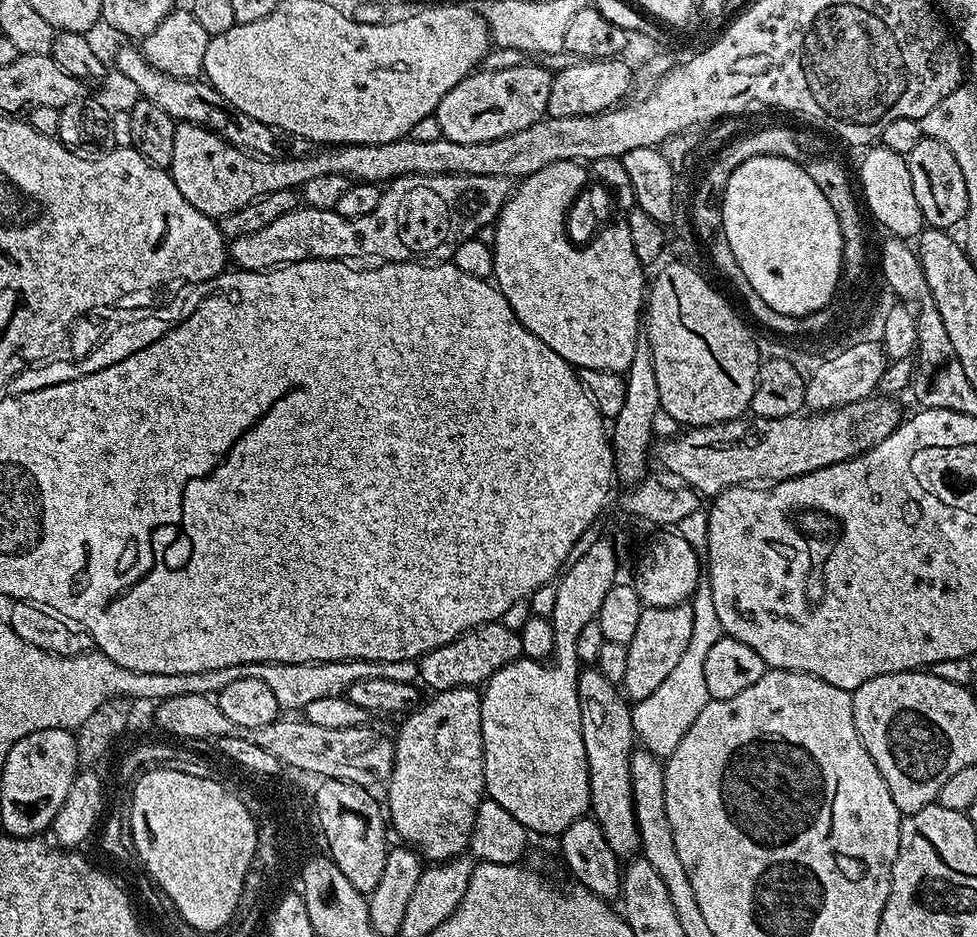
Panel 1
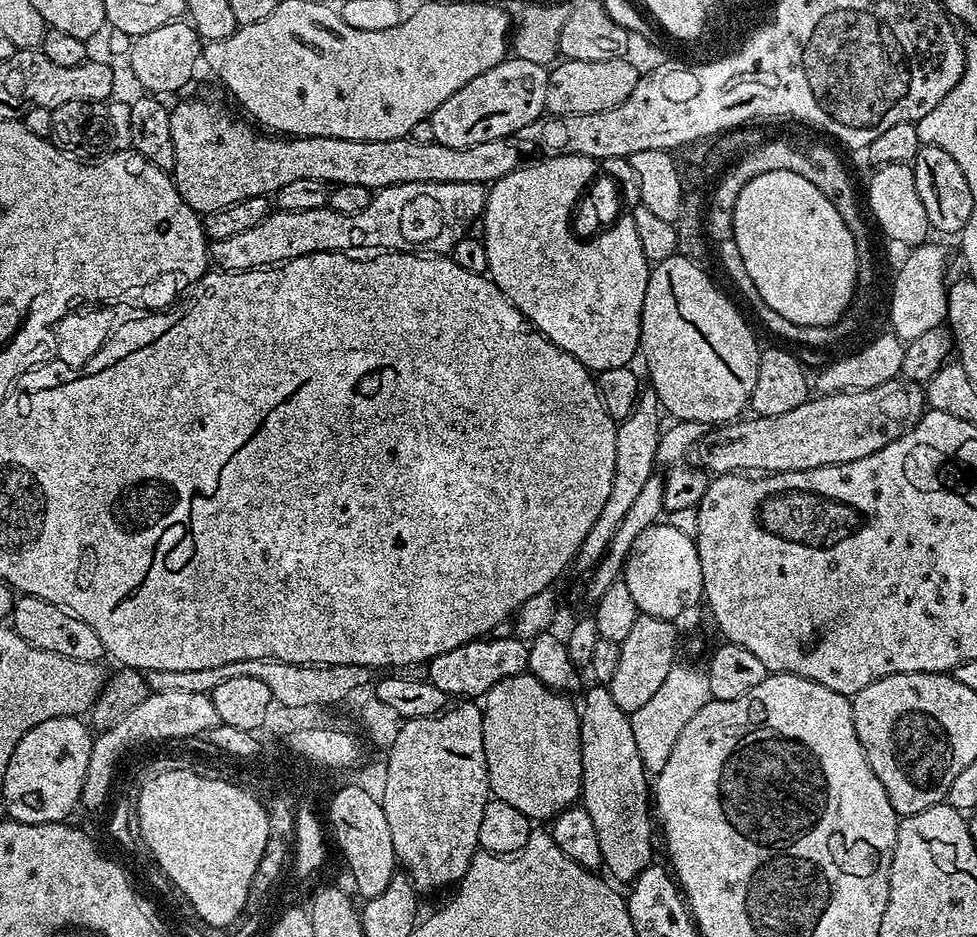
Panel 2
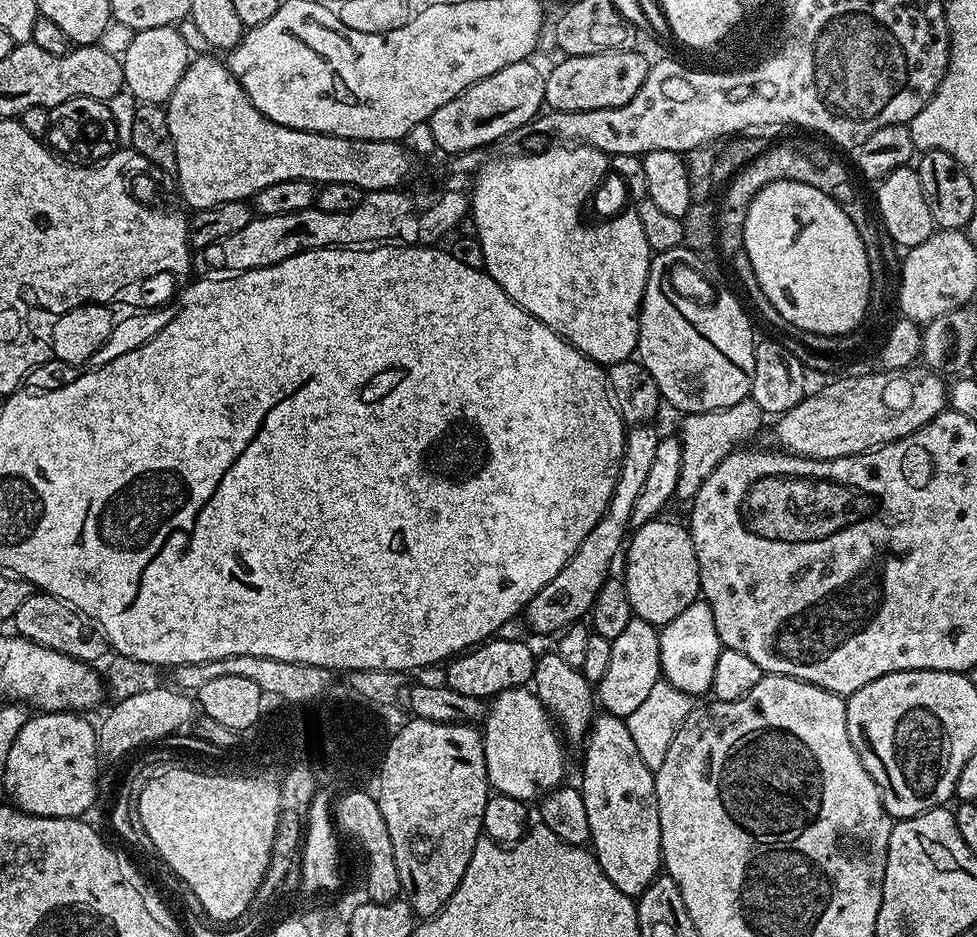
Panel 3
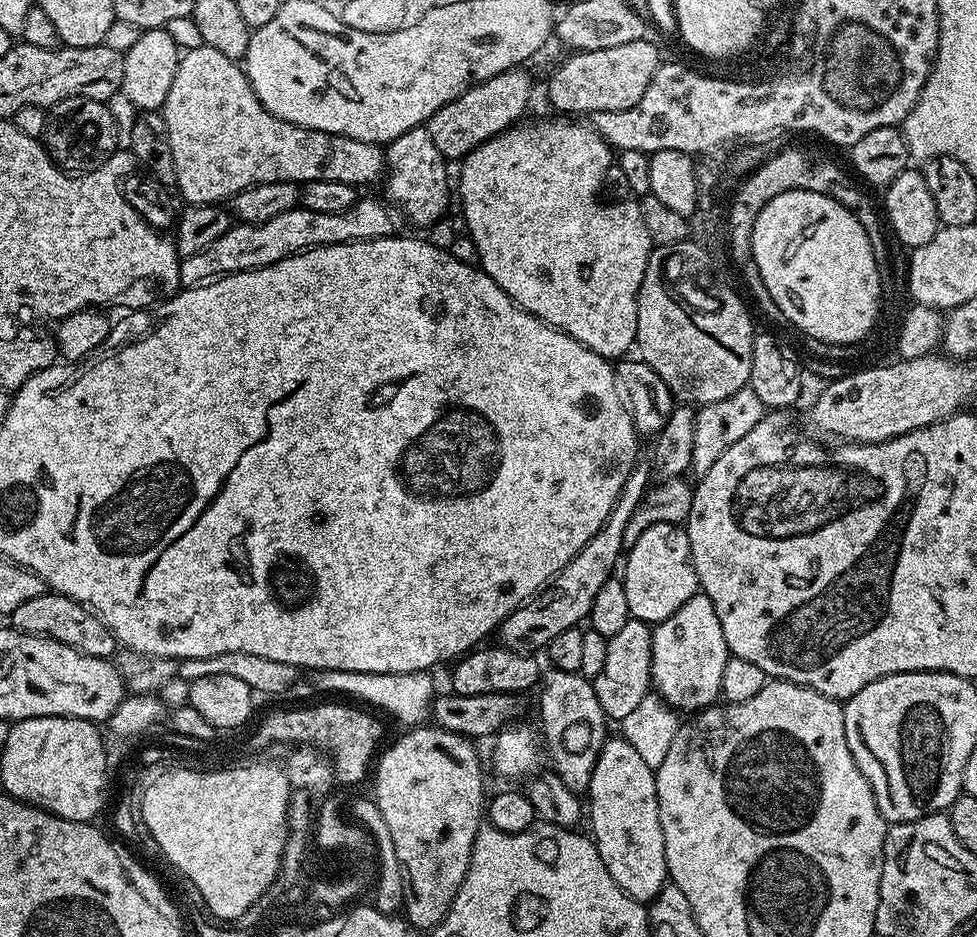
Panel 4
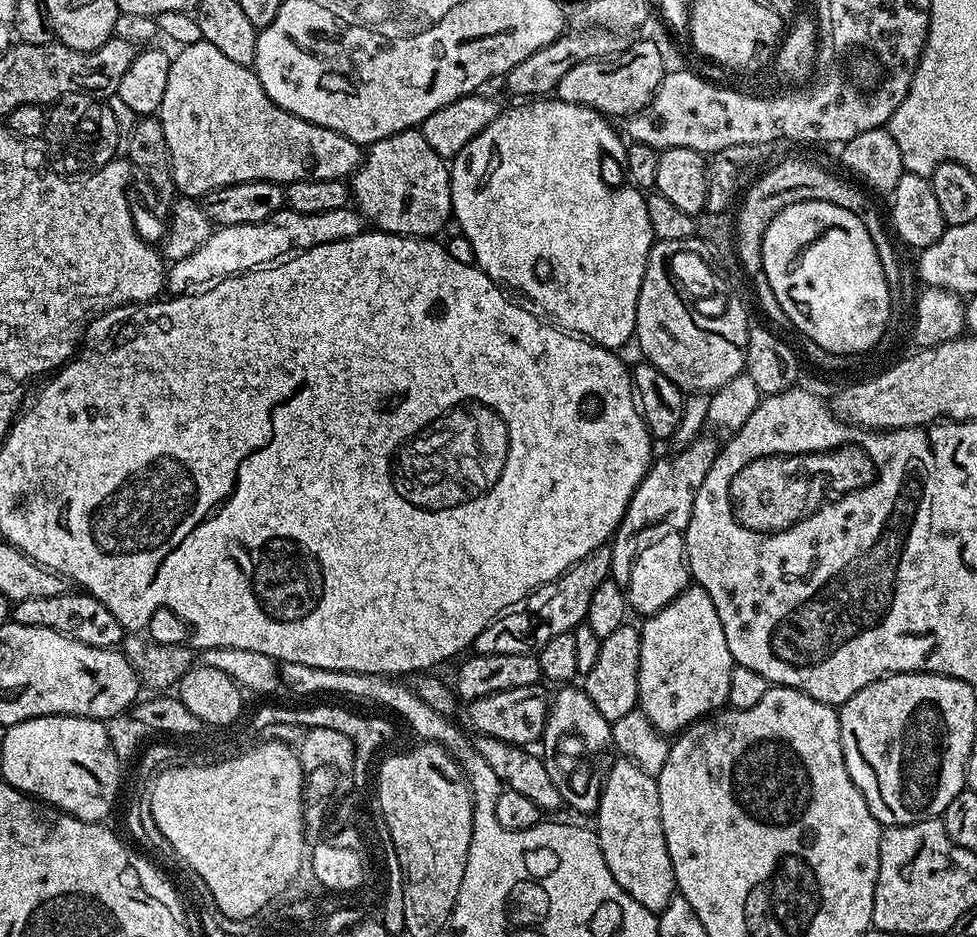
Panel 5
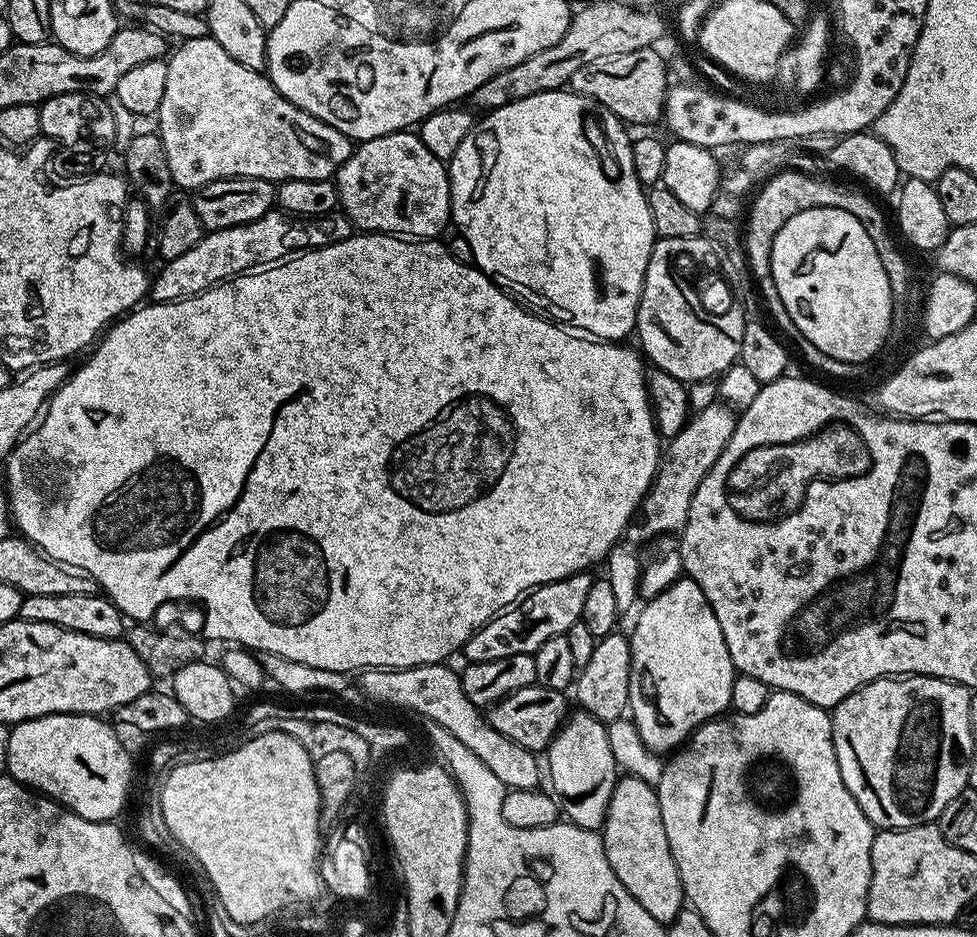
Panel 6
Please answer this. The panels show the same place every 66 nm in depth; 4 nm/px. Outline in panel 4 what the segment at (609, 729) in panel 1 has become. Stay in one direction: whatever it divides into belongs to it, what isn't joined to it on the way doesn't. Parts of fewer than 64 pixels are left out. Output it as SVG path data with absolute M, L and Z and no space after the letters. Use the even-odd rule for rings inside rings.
M623 738L605 740L598 754L598 762L594 766L594 774L586 793L586 816L587 819L588 816L592 819L590 835L596 842L596 849L606 870L610 870L610 878L618 882L618 886L627 896L647 905L664 889L664 885L669 883L666 842L662 838L662 822L658 814L655 771L646 766L646 761L636 753L634 746L630 746L630 742Z

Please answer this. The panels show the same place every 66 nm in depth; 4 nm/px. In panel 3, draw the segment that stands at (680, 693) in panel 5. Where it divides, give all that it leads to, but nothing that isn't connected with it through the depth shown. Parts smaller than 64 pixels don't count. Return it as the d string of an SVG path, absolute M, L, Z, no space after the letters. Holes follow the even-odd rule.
M703 598L693 601L673 621L661 627L659 634L660 670L663 679L693 698L699 698L703 692L711 693L714 666L718 663L722 645L718 638L718 626L714 626L714 614L706 601Z

